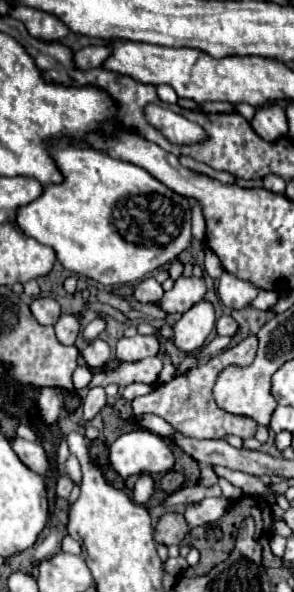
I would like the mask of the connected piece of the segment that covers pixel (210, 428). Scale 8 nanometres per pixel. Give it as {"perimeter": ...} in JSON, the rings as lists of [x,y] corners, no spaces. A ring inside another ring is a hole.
{"perimeter":[[[248,336],[238,346],[228,348],[218,356],[212,356],[208,362],[202,362],[184,374],[178,374],[172,382],[156,386],[156,390],[152,394],[142,396],[142,398],[134,398],[132,400],[134,416],[152,412],[152,414],[164,418],[166,422],[170,422],[180,434],[190,436],[190,438],[198,438],[198,440],[224,438],[226,434],[236,434],[240,438],[254,436],[256,434],[256,422],[252,418],[240,418],[240,416],[234,416],[234,414],[220,410],[216,406],[216,402],[212,400],[212,388],[215,385],[218,370],[224,370],[226,366],[232,366],[232,364],[242,366],[242,368],[252,364],[252,360],[256,356],[256,348],[258,348],[256,336]]]}

